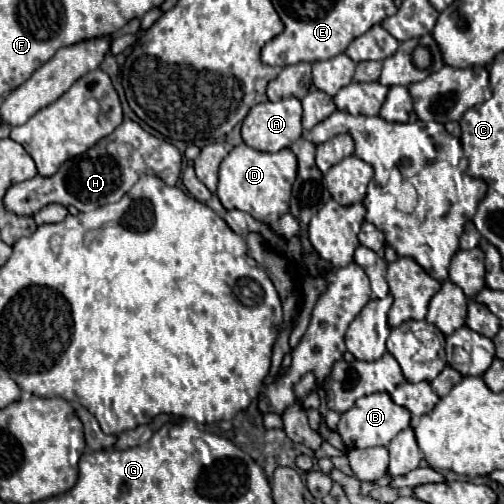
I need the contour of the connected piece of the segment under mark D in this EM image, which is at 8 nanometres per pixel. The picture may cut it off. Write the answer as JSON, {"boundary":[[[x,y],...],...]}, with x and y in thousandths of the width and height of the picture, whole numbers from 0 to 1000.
{"boundary":[[[474,286],[438,321],[431,389],[450,417],[474,413],[482,421],[494,421],[506,437],[538,444],[550,440],[573,417],[573,393],[585,349],[589,349],[589,313],[573,294],[534,306],[502,298],[490,286]]]}

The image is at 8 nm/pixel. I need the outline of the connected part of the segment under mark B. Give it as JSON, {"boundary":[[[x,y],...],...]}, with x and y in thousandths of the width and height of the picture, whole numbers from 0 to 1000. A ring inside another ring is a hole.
{"boundary":[[[744,778],[744,782],[712,790],[700,802],[700,810],[692,810],[688,817],[677,821],[677,833],[669,841],[669,861],[677,865],[688,893],[732,889],[732,885],[768,885],[776,877],[776,869],[784,869],[796,853],[804,853],[812,845],[812,833],[815,833],[815,821],[804,810],[788,806],[768,778]]]}

